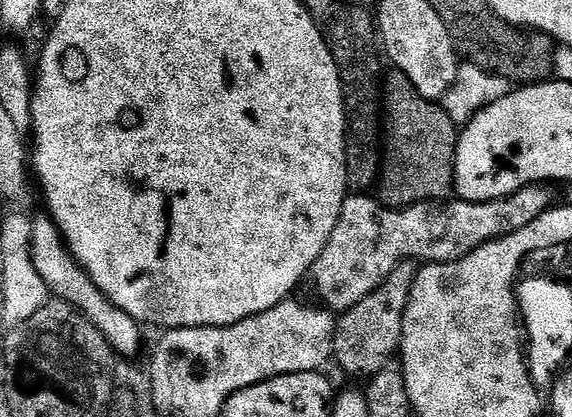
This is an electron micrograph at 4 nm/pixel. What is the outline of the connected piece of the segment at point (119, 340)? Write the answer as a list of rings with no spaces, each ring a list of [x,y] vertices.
[[[48,215],[38,218],[35,216],[30,226],[32,267],[36,267],[40,279],[44,279],[47,294],[51,298],[67,301],[72,307],[76,307],[76,311],[80,311],[82,317],[88,319],[88,323],[92,323],[92,327],[96,327],[96,331],[100,331],[104,339],[108,339],[108,343],[119,358],[136,356],[142,349],[143,326],[139,325],[136,319],[132,319],[128,311],[120,311],[120,307],[116,307],[116,303],[112,303],[112,299],[108,299],[108,295],[104,295],[104,291],[100,291],[100,287],[92,283],[84,267],[70,253],[70,248],[66,246],[66,240],[62,237],[56,222]]]

